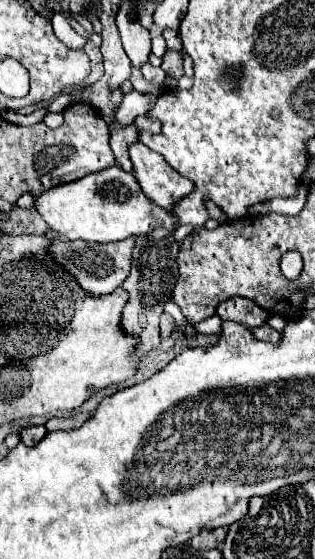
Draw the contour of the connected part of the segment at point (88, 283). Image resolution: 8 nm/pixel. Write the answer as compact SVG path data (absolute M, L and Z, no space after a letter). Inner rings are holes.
M56 239L50 247L50 253L56 263L60 263L68 273L72 273L84 291L90 295L108 295L124 283L132 265L134 239L124 239L116 243L88 243L88 241L60 241Z

